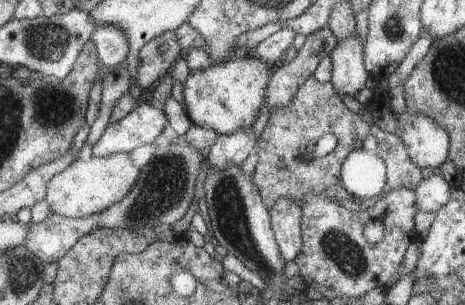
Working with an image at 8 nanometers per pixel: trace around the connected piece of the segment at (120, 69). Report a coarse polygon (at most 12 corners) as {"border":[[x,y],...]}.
{"border":[[126,61],[102,79],[98,118],[90,127],[87,145],[95,145],[114,106],[129,91]]}

